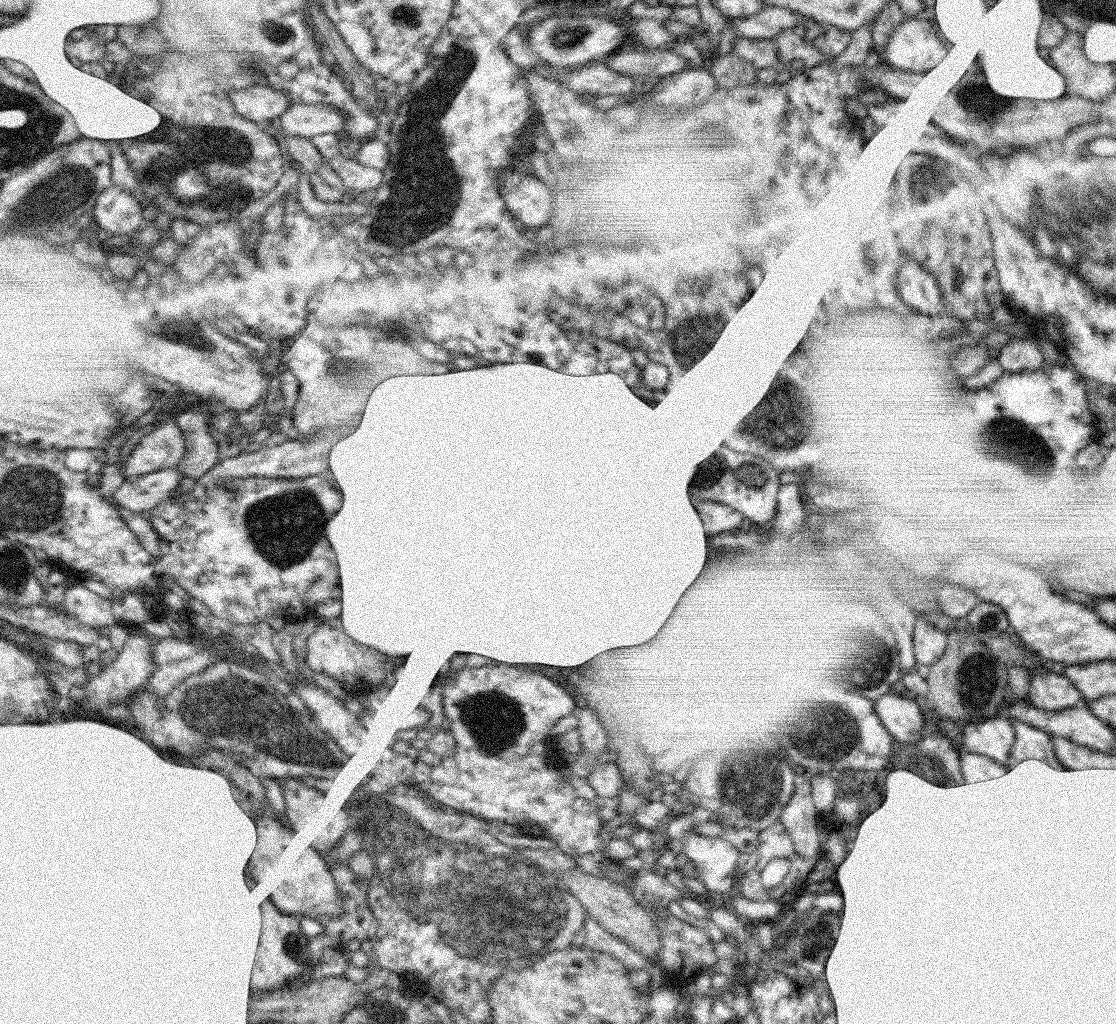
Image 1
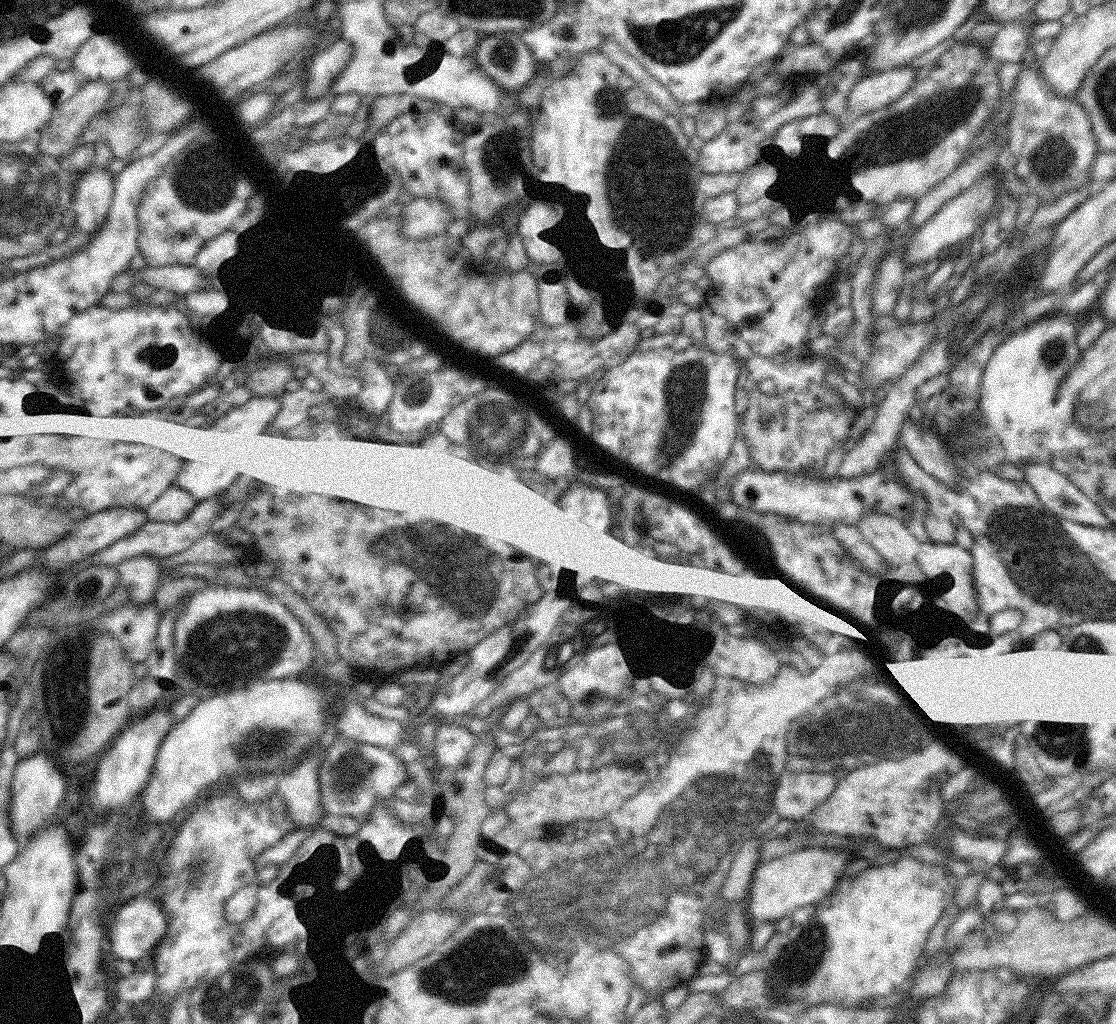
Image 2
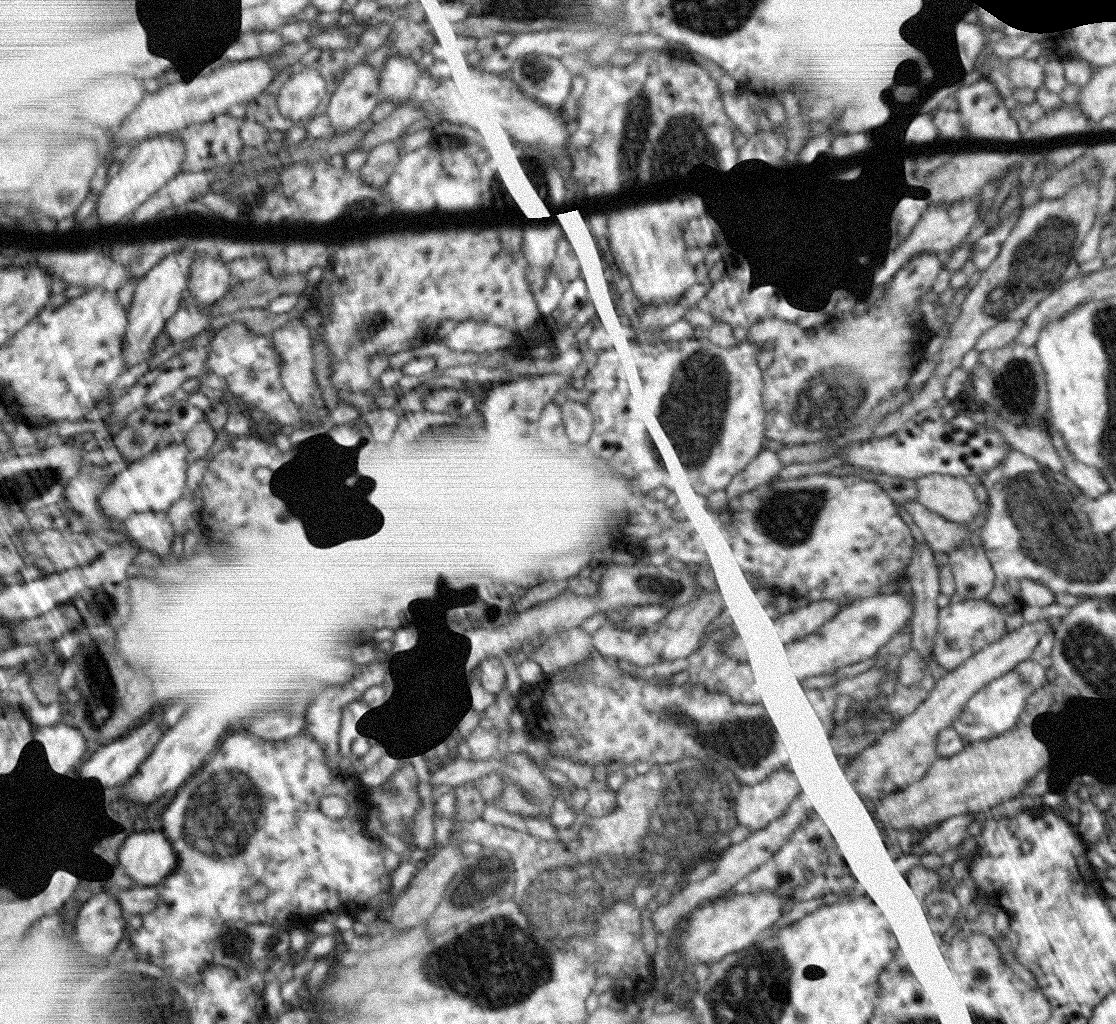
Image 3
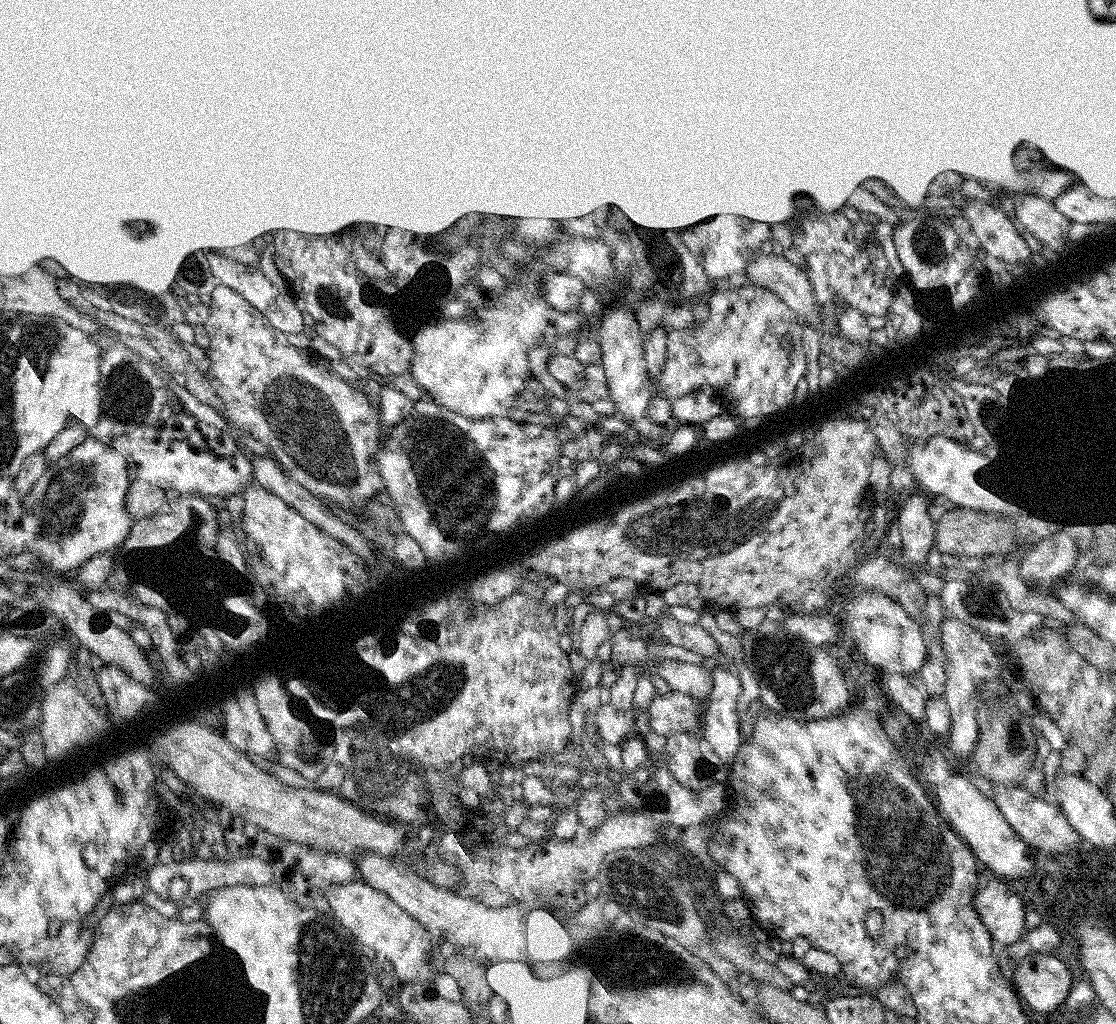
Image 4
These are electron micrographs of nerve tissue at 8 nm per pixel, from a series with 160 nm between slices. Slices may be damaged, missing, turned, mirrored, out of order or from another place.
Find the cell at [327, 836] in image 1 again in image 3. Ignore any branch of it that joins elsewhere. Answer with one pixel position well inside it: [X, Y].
[759, 804]

